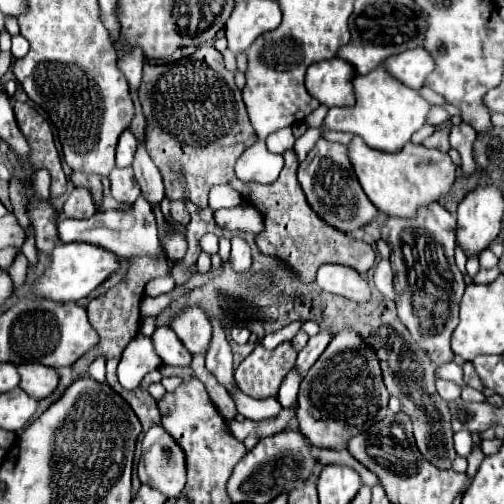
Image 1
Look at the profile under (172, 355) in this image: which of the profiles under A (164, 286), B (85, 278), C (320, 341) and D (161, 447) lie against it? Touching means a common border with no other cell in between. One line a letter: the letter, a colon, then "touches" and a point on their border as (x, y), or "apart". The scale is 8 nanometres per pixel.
A: apart
B: apart
C: apart
D: apart

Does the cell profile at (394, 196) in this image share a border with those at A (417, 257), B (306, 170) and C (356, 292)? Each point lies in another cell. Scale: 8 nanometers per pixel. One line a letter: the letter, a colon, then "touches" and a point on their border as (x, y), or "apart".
A: touches (417, 211)
B: touches (359, 181)
C: apart

